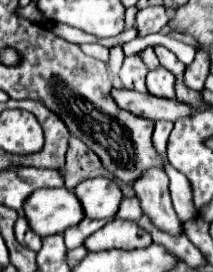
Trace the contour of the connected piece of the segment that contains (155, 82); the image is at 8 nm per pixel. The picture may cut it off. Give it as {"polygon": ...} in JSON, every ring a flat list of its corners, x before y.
{"polygon":[[162,65,146,75,148,93,152,93,156,97,168,97,168,99,172,99,172,95,176,95,174,83,176,83,176,77,168,69,164,69]]}

